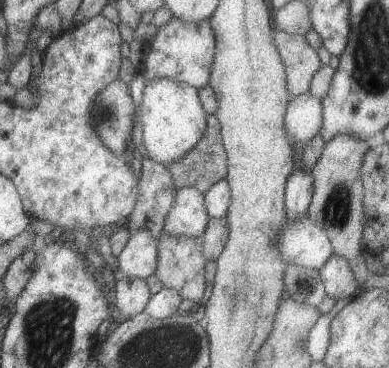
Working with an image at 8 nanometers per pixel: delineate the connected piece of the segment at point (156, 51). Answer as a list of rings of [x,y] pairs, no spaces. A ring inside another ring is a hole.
[[[173,16],[167,24],[158,27],[155,39],[146,47],[138,71],[145,75],[145,83],[153,79],[171,79],[189,84],[195,89],[203,89],[209,86],[211,81],[215,53],[217,53],[217,41],[210,19],[193,23]]]

